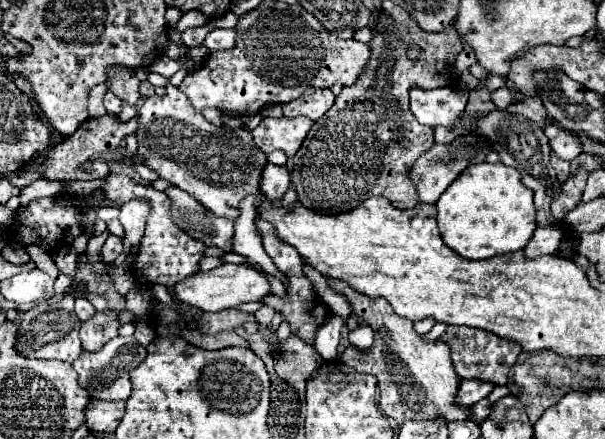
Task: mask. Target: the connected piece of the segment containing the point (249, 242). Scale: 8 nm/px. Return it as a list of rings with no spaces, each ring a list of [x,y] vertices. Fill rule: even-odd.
[[[254,194],[244,196],[244,198],[240,200],[240,204],[238,204],[240,216],[238,216],[238,220],[234,222],[234,224],[236,224],[236,234],[234,234],[234,242],[232,242],[234,252],[240,254],[240,256],[250,258],[250,260],[254,260],[254,262],[258,262],[268,274],[274,274],[276,278],[280,278],[280,280],[284,282],[284,276],[278,272],[278,268],[274,268],[270,256],[266,254],[266,250],[264,250],[264,246],[262,246],[262,238],[260,238],[258,232],[254,230],[254,216],[256,216],[256,214],[254,214],[254,204],[252,204],[252,200],[254,200]]]

